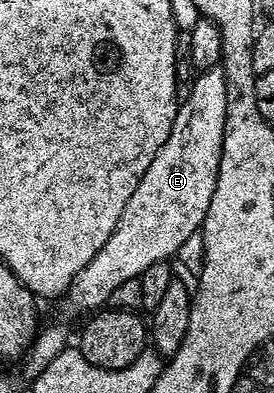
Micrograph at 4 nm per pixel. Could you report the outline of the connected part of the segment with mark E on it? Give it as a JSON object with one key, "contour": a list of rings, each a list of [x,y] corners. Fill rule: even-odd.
{"contour":[[[224,68],[198,72],[192,78],[189,87],[189,94],[186,97],[184,94],[180,98],[171,135],[167,135],[167,143],[163,143],[163,147],[159,147],[159,155],[151,159],[151,167],[147,167],[147,175],[139,179],[139,187],[135,187],[135,195],[127,199],[127,207],[115,231],[111,231],[107,243],[103,243],[95,259],[91,259],[91,263],[87,263],[83,271],[79,271],[79,275],[67,290],[67,297],[70,297],[81,309],[100,310],[108,302],[111,291],[119,287],[119,283],[140,278],[141,270],[151,267],[151,263],[169,261],[172,253],[179,252],[184,247],[185,240],[192,233],[194,236],[205,223],[207,207],[211,203],[211,195],[215,195],[217,186],[217,172],[221,162],[221,148],[227,123],[227,83]],[[144,253],[145,258],[137,265],[137,257],[143,256]]]}

